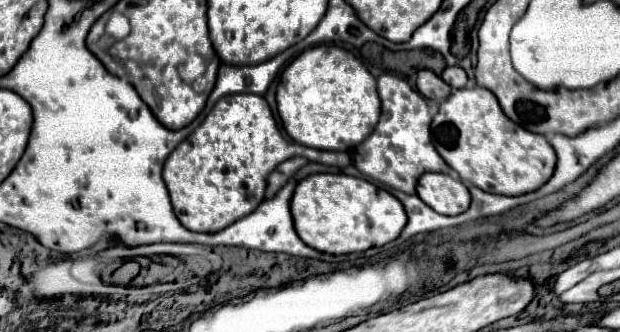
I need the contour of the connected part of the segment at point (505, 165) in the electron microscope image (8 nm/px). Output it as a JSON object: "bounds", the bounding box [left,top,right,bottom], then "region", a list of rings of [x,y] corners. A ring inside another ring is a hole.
{"bounds":[432,87,556,195],"region":[[[484,87],[456,89],[432,119],[432,143],[446,165],[482,191],[524,195],[542,187],[556,167],[556,155],[544,135],[524,131],[502,113],[498,99]]]}

